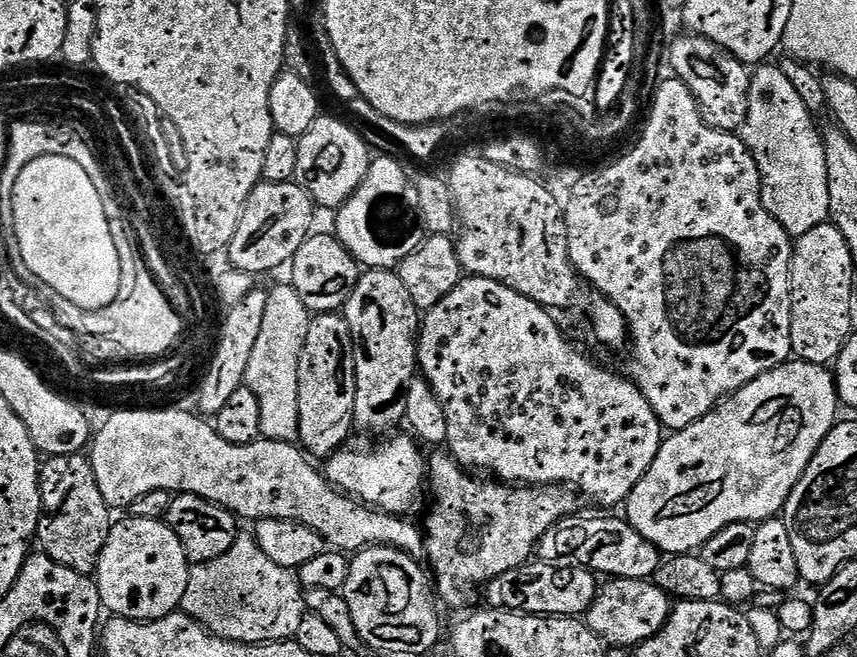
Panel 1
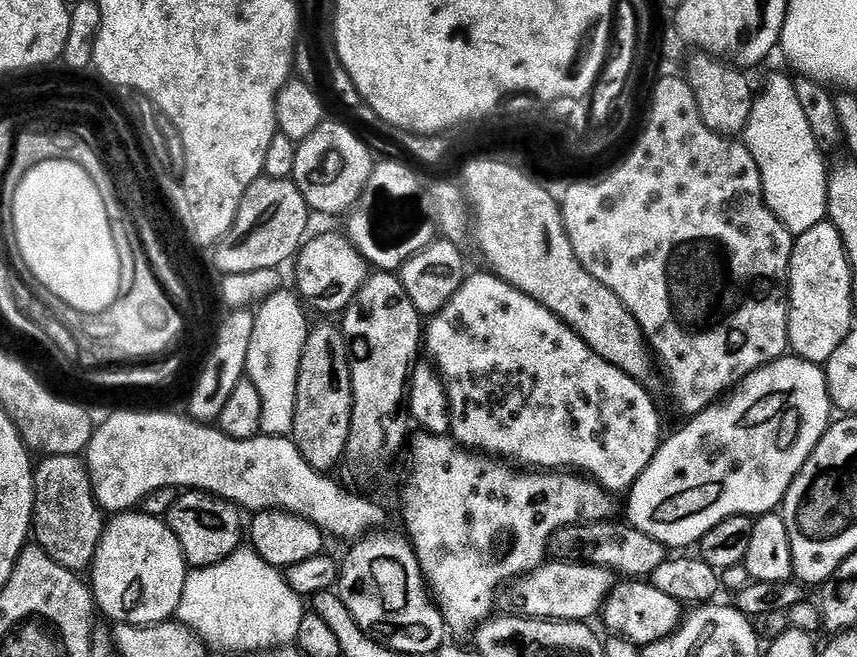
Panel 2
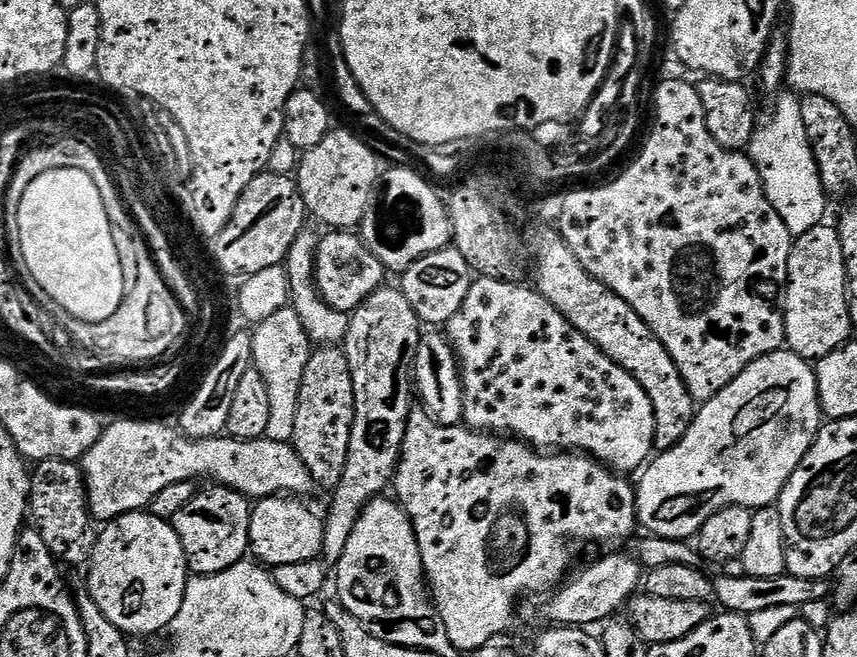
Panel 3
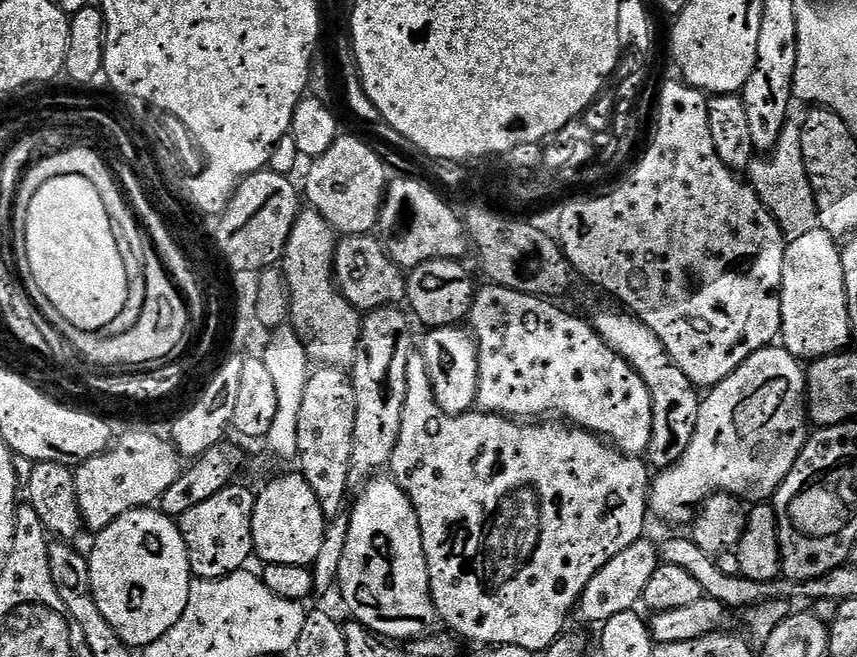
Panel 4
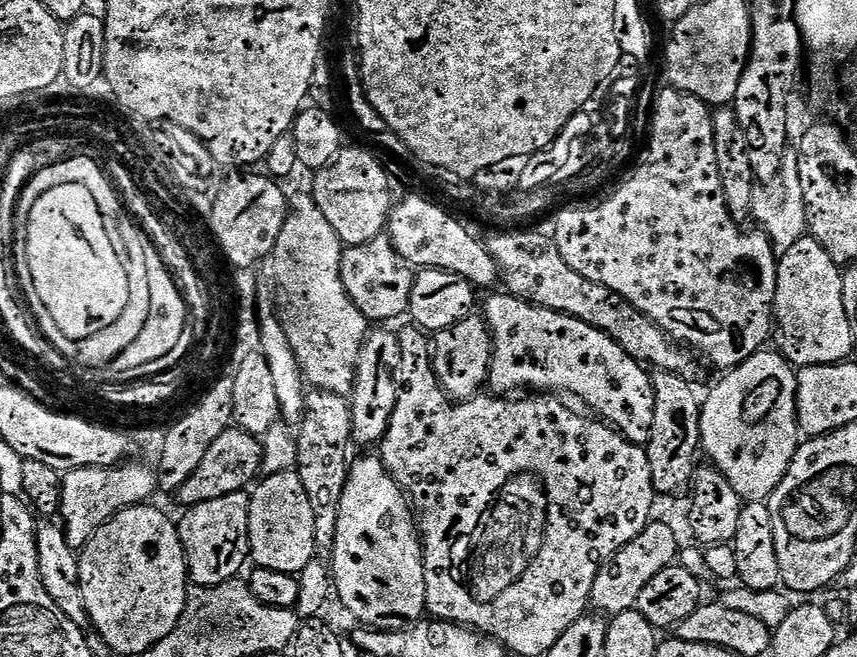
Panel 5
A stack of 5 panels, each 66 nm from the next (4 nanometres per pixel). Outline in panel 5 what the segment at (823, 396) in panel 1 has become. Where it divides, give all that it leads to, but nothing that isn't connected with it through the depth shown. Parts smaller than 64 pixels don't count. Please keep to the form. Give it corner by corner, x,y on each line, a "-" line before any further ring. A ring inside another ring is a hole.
761,350
749,356
737,368
731,369
721,382
724,392
752,392
752,397
745,402
744,408
725,414
720,437
715,436
714,425
705,423
702,428
703,451
712,455
711,463
748,502
767,501
771,497
801,447
802,427
796,419
797,369
779,351
768,351

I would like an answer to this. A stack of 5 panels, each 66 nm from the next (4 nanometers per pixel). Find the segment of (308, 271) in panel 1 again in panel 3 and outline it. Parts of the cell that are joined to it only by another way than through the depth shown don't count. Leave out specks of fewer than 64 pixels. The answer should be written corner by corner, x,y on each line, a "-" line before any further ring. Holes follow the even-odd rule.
328,230
325,233
319,237
316,247
316,288
331,308
351,314
370,294
385,287
386,269
355,231

